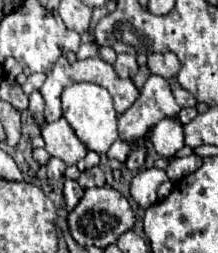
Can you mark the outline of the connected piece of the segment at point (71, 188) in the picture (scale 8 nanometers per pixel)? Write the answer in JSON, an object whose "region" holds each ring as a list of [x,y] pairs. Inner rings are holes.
{"region":[[[66,180],[64,182],[64,198],[66,198],[66,208],[74,210],[74,206],[78,204],[78,200],[82,198],[84,190],[80,188],[80,184],[76,180]]]}

